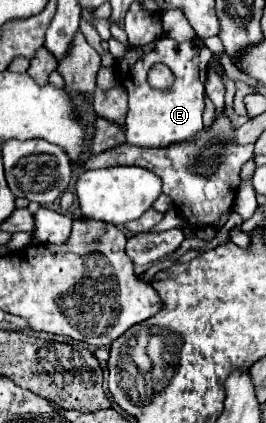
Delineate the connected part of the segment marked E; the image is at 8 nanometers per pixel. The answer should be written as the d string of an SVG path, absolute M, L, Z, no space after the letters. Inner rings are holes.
M166 36L140 48L128 48L126 54L116 60L116 72L120 82L130 94L130 110L126 118L126 142L134 146L168 146L182 140L192 140L202 128L204 112L204 80L208 74L208 62L212 52L208 48L196 48L192 42L174 42ZM164 62L176 76L174 86L168 92L158 92L146 84L146 74L152 64Z

